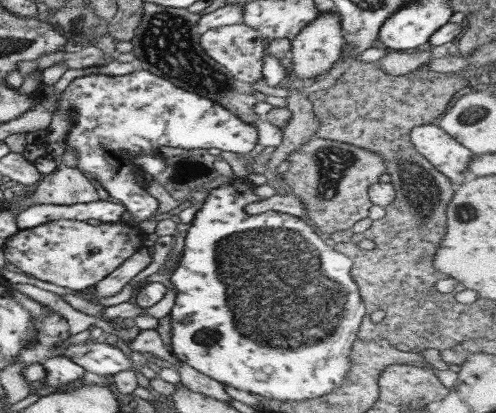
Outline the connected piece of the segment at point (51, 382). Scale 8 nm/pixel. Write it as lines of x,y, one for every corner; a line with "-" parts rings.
65,355
48,358
41,363
46,371
46,376
42,380
42,387
50,389
64,389
64,385
76,383
78,379
84,377
85,369
68,359

